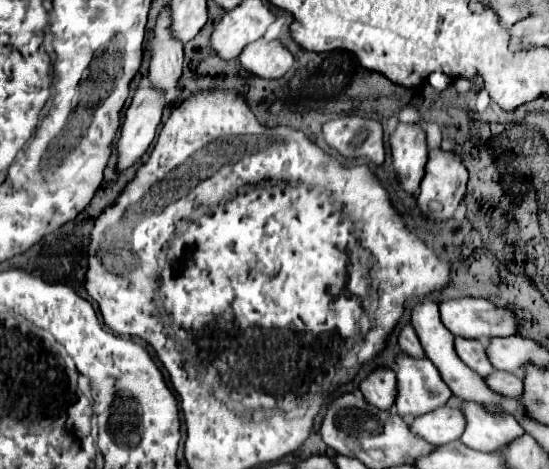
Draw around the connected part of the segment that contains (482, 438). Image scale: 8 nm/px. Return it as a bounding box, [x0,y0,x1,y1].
[447,396,525,452]

